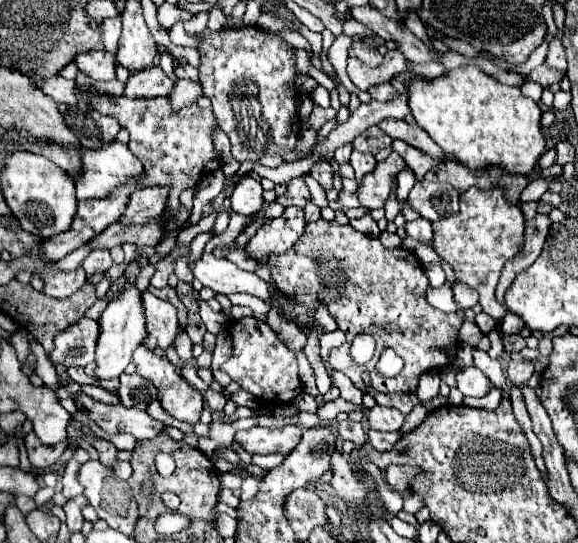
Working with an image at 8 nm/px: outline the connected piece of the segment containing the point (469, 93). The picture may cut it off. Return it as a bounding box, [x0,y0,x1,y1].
[407,65,545,175]

